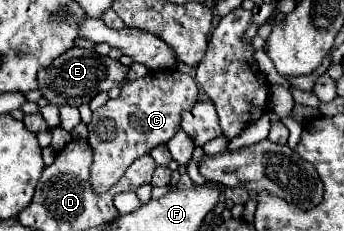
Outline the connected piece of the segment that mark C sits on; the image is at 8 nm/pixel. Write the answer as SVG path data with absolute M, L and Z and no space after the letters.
M177 69L149 71L149 75L125 83L117 99L109 99L103 107L93 111L93 119L87 125L87 143L93 149L91 187L93 193L109 191L127 171L127 167L141 155L147 155L153 147L167 143L177 131L181 111L191 109L199 101L197 83Z

